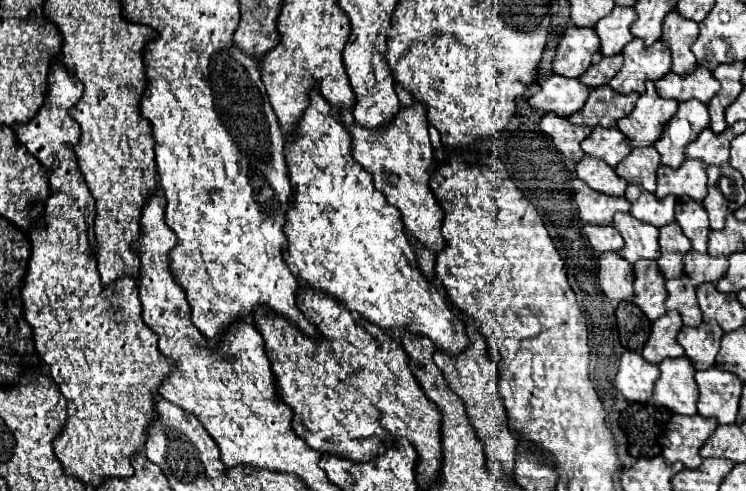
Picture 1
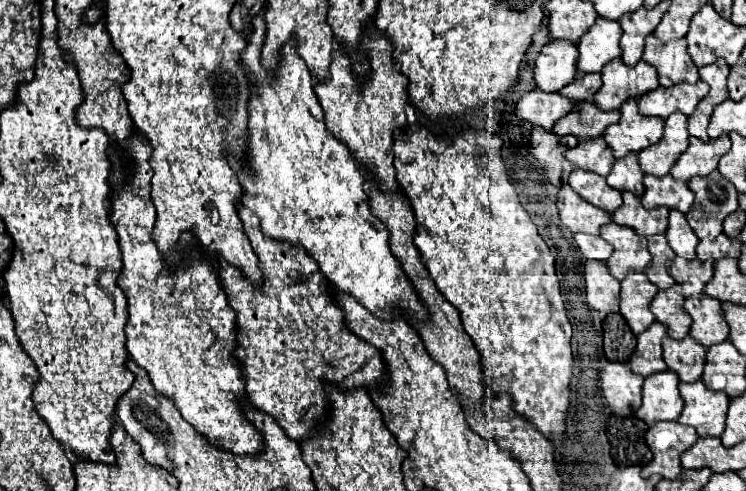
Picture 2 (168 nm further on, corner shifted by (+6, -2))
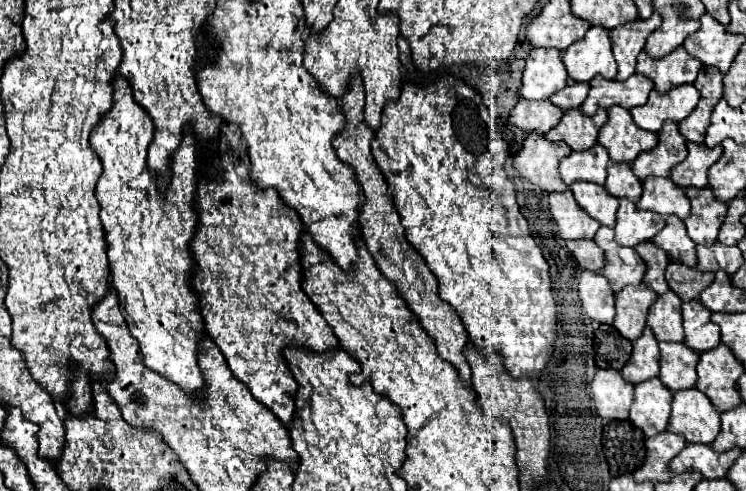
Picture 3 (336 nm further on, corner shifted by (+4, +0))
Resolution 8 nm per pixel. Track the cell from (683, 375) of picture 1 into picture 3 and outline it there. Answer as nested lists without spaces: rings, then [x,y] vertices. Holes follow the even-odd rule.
[[[651,378],[635,386],[635,402],[629,420],[643,430],[645,436],[655,436],[665,430],[671,414],[673,392],[663,388],[663,382]]]

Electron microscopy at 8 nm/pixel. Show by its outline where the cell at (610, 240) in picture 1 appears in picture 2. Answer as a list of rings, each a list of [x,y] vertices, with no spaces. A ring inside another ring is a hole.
[[[575,234],[573,236],[581,254],[591,260],[609,260],[609,254],[613,254],[613,246],[605,242],[601,236],[591,236],[591,234]]]

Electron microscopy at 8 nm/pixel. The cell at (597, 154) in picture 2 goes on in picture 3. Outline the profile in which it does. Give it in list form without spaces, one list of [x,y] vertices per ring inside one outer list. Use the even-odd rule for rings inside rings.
[[[595,144],[585,152],[571,152],[567,158],[563,158],[559,164],[559,174],[567,186],[579,180],[605,184],[607,164],[609,164],[607,150],[603,150],[601,144]]]

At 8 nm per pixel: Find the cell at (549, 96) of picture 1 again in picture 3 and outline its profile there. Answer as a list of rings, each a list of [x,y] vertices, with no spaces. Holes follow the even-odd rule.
[[[519,100],[509,114],[509,122],[525,134],[545,134],[559,122],[561,116],[563,112],[549,100]]]

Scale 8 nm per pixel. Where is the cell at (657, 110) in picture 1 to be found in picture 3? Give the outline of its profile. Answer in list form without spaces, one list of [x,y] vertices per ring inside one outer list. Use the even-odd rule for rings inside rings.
[[[619,106],[607,110],[609,120],[599,130],[597,142],[609,152],[613,162],[633,162],[639,152],[653,150],[657,144],[657,134],[637,128],[631,122],[631,114]]]

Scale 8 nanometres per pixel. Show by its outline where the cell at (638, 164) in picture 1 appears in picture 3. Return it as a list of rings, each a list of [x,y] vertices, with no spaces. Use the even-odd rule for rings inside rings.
[[[611,164],[607,168],[605,190],[615,198],[627,198],[637,202],[641,196],[641,180],[631,172],[629,164]]]

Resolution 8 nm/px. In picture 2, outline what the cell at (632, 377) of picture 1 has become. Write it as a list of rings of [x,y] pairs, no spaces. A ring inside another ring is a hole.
[[[609,362],[601,376],[607,404],[617,416],[633,416],[641,406],[643,378],[629,370],[627,362]]]

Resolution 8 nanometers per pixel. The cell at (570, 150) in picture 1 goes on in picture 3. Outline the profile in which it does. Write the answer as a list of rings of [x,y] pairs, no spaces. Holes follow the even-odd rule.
[[[529,134],[513,160],[513,168],[543,192],[563,192],[567,186],[559,176],[559,162],[569,154],[571,148],[567,144],[555,144],[541,134]]]

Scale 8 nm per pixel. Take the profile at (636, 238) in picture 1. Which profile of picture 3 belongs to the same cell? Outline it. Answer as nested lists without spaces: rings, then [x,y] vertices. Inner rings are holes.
[[[601,226],[593,238],[599,248],[605,252],[605,266],[601,270],[603,276],[607,276],[611,290],[619,292],[625,286],[637,286],[643,280],[645,264],[639,260],[637,252],[633,248],[623,248],[615,244],[613,240],[613,228]]]

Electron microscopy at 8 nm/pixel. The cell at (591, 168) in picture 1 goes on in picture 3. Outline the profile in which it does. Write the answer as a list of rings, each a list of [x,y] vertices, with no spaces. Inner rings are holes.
[[[575,182],[571,184],[571,192],[579,208],[583,208],[583,212],[599,220],[599,224],[615,228],[615,212],[619,200],[615,196],[609,196],[603,186],[591,182]]]

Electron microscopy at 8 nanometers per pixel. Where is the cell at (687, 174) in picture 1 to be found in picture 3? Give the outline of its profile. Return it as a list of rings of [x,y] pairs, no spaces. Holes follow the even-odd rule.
[[[645,178],[637,208],[651,210],[663,216],[673,214],[681,220],[689,216],[689,200],[685,192],[671,182],[671,178]]]

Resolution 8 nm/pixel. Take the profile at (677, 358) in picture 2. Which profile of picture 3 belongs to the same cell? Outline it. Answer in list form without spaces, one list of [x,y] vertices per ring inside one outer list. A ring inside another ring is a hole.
[[[659,342],[659,352],[661,352],[661,374],[659,380],[671,390],[687,390],[693,388],[697,382],[697,360],[699,354],[695,354],[689,348],[683,348],[683,344],[675,342]]]

